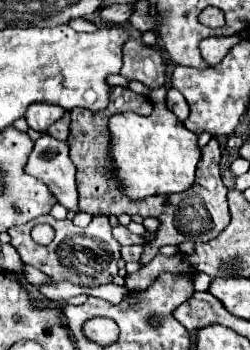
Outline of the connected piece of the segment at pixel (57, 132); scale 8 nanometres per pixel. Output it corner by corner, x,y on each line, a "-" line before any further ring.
66,113
62,117
62,121
56,121
54,125
50,125
50,129
46,129
46,135
58,139
58,141
66,141
68,137
68,125
70,125
70,113

